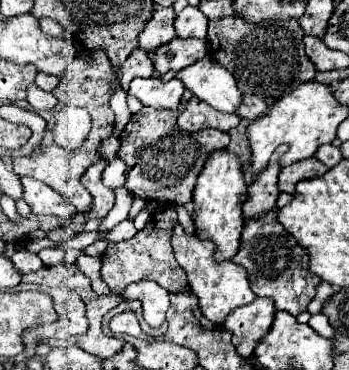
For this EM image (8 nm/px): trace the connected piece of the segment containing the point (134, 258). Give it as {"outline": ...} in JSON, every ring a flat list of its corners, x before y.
{"outline":[[167,207,155,211,147,225,137,231,137,235,129,241,119,241,119,243,109,243,105,253,101,255,101,277,103,281,111,287,113,293,123,293,123,289,129,283,151,279,165,287,167,291,179,291,187,287,187,275,175,261,173,249,171,249,171,235,173,235,173,225,177,221,177,211]]}

